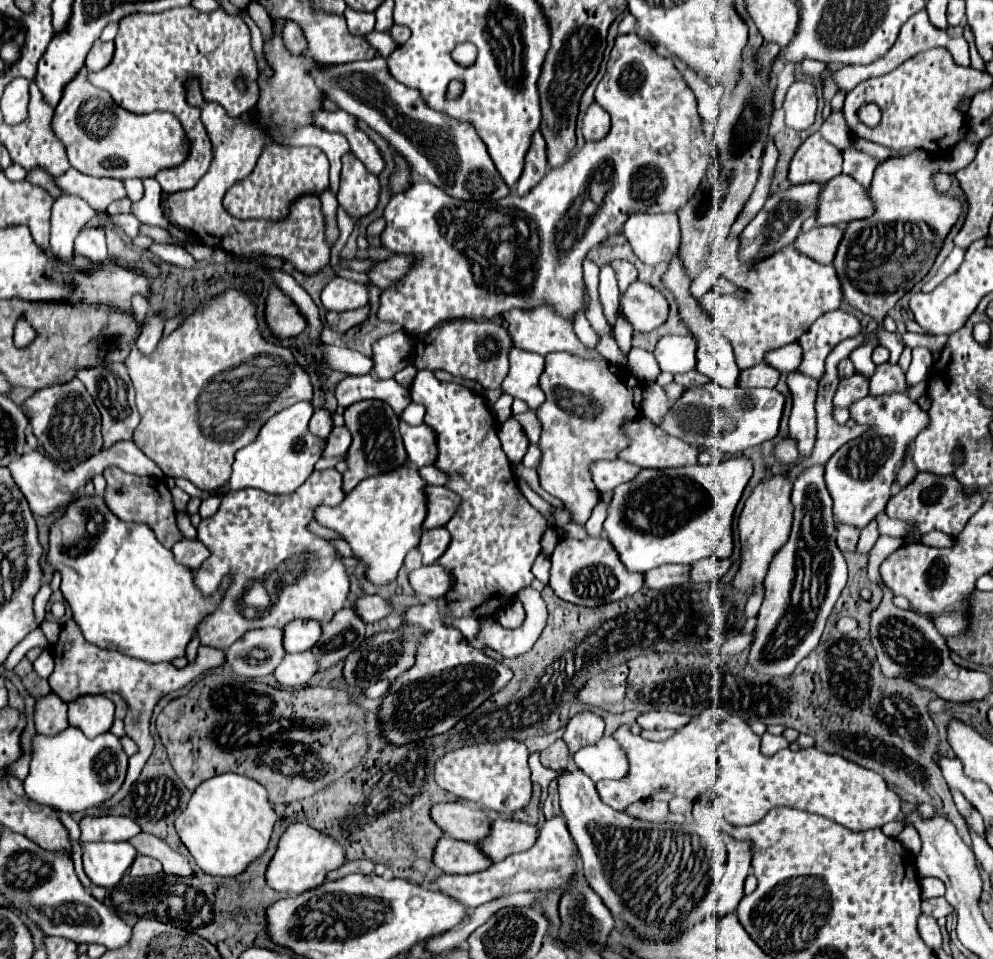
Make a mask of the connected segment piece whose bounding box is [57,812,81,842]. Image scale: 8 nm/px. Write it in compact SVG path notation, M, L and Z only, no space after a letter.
M57 812L57 814L59 814L59 818L63 820L63 824L69 828L69 836L71 836L71 840L79 842L79 836L81 836L81 834L79 834L79 832L81 832L81 830L79 830L79 824L77 824L71 816L67 816L67 814L61 814L61 812Z

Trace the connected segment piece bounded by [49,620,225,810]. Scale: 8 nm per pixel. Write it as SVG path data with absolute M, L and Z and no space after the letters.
M69 620L69 622L65 622L61 626L61 638L59 638L57 646L53 646L51 654L53 654L53 660L55 660L55 670L49 676L49 684L51 684L51 690L57 696L61 696L61 700L65 700L67 704L73 702L73 700L77 700L77 696L105 694L105 692L117 692L127 702L128 710L127 718L125 718L125 730L127 730L127 736L139 746L139 752L129 758L129 772L127 772L127 778L125 778L123 788L109 802L105 802L101 806L103 810L119 804L129 794L129 788L133 786L133 782L141 774L147 758L151 756L155 742L149 729L150 719L153 708L159 702L159 698L165 696L165 694L169 694L169 692L173 692L173 690L183 688L185 684L189 684L191 680L195 680L197 676L201 676L203 672L213 670L213 668L225 664L225 652L223 650L217 650L217 648L209 648L209 646L199 646L197 660L193 664L187 664L181 670L177 670L171 662L151 664L151 662L135 660L135 658L125 656L121 652L103 650L103 648L97 648L95 644L89 644L83 638L83 632L77 628L77 624L73 620Z

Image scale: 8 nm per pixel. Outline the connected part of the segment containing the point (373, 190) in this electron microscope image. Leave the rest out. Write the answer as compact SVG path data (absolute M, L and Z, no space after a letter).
M347 152L341 170L341 186L337 192L339 206L343 206L347 214L357 220L377 208L379 192L381 186L377 176L371 174L353 152Z

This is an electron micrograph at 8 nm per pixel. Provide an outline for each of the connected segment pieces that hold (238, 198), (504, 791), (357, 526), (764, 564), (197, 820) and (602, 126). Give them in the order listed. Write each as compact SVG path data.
M267 144L261 158L257 160L255 172L245 180L237 182L223 198L225 210L235 218L267 218L279 220L287 214L289 204L301 194L321 194L329 186L329 160L313 146L279 146Z
M499 740L483 744L467 744L445 754L435 764L435 780L447 792L461 800L475 802L483 810L493 810L503 816L513 816L525 808L531 798L531 770L527 764L529 750L517 740Z
M405 462L393 472L365 478L341 504L319 506L315 510L315 520L345 536L355 556L367 564L367 578L373 584L387 584L395 580L407 552L419 544L427 512L425 486L427 482L419 476L419 470Z
M771 474L761 480L753 494L747 498L743 512L739 516L739 540L741 540L741 568L733 580L737 590L751 590L755 584L765 580L767 568L775 552L787 542L793 522L793 504L791 504L793 482L785 474Z
M219 774L197 786L175 828L203 872L227 878L245 872L267 850L275 822L277 814L259 782L241 774Z
M593 102L583 116L583 136L585 136L585 140L601 140L609 132L609 128L611 128L609 114L597 102Z

